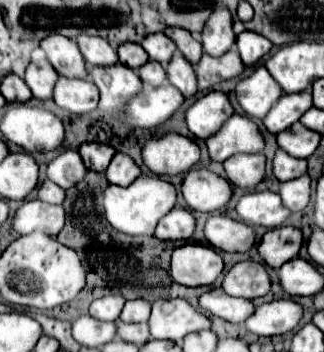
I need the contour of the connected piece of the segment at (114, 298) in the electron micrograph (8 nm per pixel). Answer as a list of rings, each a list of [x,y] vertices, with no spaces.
[[[107,295],[107,297],[95,299],[89,305],[89,313],[91,313],[91,317],[95,317],[99,321],[115,321],[119,317],[123,305],[125,305],[125,299],[121,295]]]

